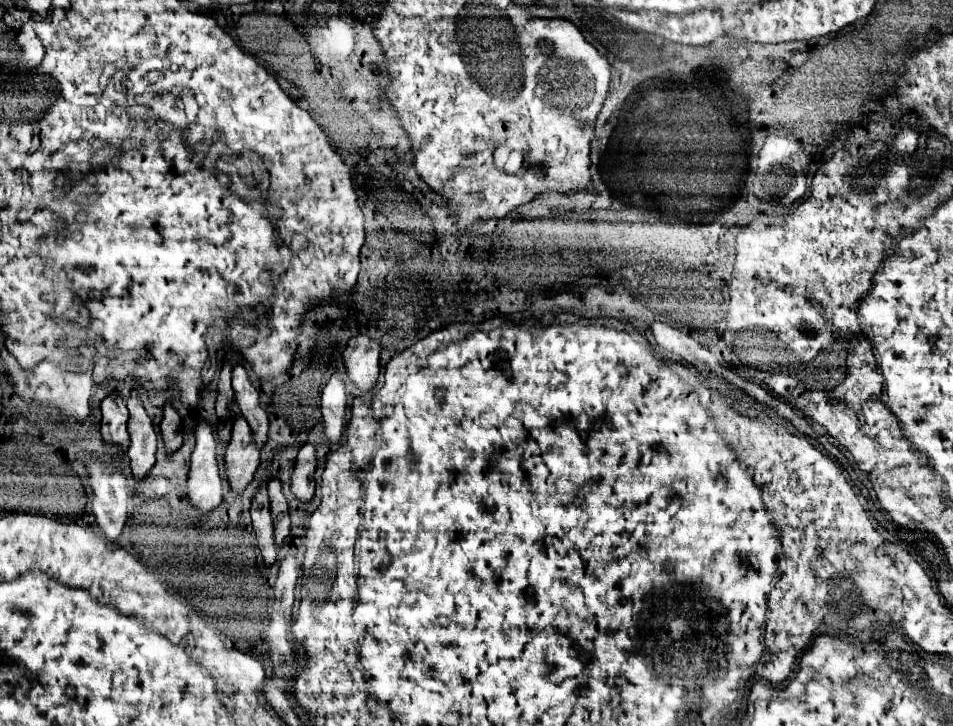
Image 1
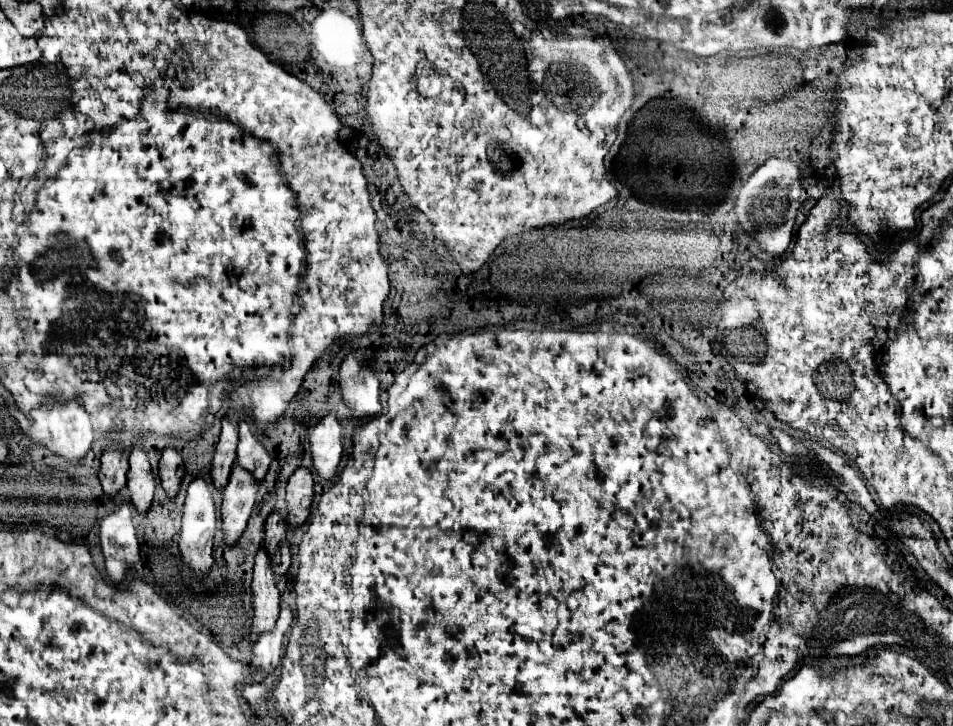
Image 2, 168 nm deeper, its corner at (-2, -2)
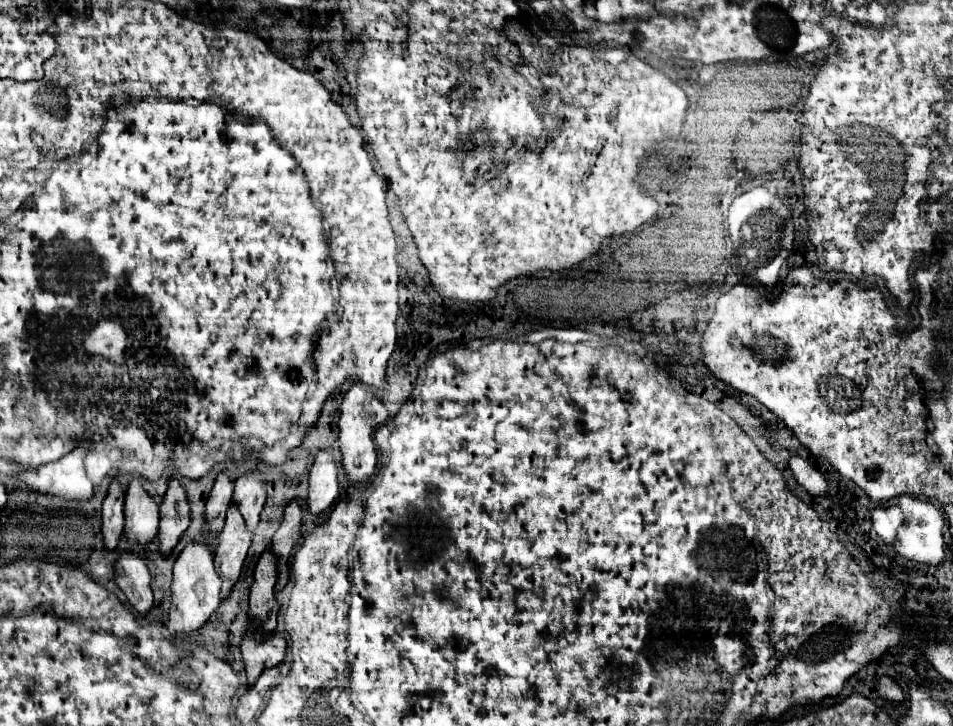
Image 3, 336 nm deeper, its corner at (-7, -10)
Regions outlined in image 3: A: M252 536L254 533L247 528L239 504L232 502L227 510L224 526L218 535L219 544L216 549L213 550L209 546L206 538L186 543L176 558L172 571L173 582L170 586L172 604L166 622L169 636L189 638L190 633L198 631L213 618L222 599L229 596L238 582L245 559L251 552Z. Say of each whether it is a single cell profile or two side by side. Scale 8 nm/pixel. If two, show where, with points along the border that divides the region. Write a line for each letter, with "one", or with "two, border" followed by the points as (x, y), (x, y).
A: two, border (213, 550), (213, 562), (221, 581), (222, 598)

